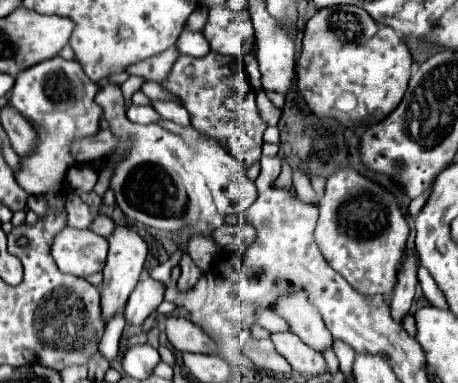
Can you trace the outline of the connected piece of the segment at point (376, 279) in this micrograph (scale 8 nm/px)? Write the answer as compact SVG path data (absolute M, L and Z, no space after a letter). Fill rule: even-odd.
M342 167L328 177L326 193L318 207L320 217L314 229L314 241L328 265L364 297L390 295L396 287L396 275L410 237L410 225L398 199L352 167Z

